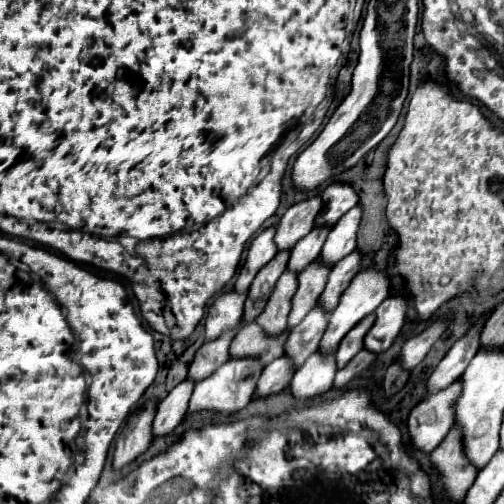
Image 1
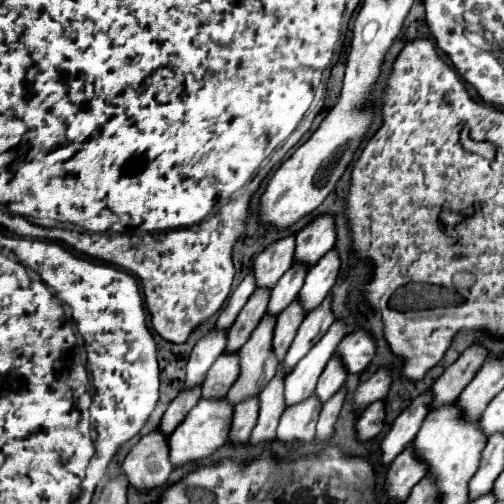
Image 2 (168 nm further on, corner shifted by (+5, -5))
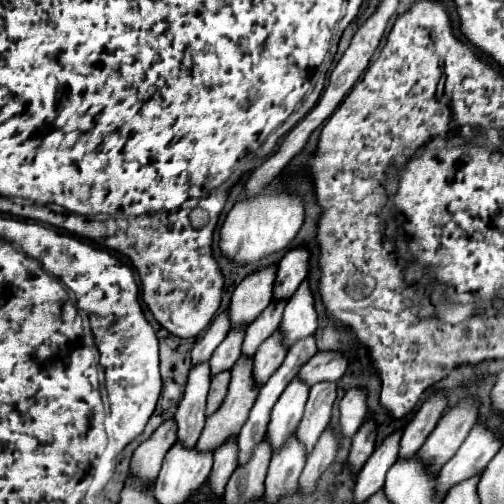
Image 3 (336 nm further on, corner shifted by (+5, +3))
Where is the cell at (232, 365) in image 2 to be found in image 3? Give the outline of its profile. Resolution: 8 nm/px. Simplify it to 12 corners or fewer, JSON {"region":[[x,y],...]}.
{"region":[[229,372],[211,378],[207,396],[207,414],[215,412],[223,402]]}

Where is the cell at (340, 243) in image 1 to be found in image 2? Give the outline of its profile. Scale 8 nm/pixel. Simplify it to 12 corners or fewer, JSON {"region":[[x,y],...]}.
{"region":[[327,252],[305,276],[299,302],[315,310],[339,272],[339,256]]}

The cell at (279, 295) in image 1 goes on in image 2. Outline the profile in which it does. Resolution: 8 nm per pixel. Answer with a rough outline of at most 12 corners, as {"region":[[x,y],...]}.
{"region":[[273,316],[239,350],[239,378],[225,400],[255,398],[277,372]]}

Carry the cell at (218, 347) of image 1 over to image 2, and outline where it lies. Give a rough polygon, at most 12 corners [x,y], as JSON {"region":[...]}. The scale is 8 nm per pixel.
{"region":[[183,390],[163,414],[159,432],[169,438],[199,402],[201,390]]}

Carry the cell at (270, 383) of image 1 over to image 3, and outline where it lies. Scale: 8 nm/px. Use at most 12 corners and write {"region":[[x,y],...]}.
{"region":[[237,438],[225,440],[215,452],[209,476],[215,496],[237,468]]}

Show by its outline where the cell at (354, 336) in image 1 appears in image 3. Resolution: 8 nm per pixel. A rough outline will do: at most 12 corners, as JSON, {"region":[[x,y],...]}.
{"region":[[335,382],[313,384],[297,436],[311,452],[331,418]]}

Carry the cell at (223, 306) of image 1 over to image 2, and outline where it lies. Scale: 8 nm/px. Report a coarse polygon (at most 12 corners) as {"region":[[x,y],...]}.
{"region":[[211,330],[197,342],[187,364],[185,388],[203,384],[223,354],[227,332]]}

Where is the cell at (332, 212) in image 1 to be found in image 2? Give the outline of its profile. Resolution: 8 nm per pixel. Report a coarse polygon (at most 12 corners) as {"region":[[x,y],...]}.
{"region":[[323,214],[297,232],[293,260],[311,268],[335,244]]}

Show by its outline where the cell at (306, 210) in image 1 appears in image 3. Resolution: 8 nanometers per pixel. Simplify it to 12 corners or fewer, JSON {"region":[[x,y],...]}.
{"region":[[277,264],[245,276],[229,306],[231,326],[251,324],[273,300]]}

